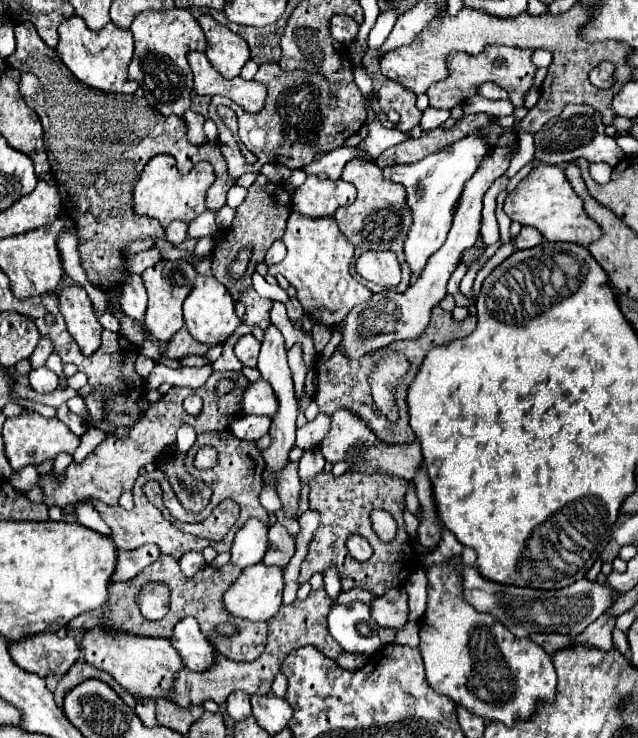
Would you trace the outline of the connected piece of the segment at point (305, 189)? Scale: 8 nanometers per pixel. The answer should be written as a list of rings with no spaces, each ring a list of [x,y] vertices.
[[[310,174],[306,182],[296,188],[292,208],[304,216],[320,218],[320,216],[332,216],[336,208],[352,204],[356,198],[356,188],[350,182],[338,180],[320,180],[318,176]]]

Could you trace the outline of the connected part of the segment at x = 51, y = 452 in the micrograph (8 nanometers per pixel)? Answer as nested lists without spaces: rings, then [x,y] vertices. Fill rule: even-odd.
[[[26,412],[22,416],[8,418],[4,422],[2,434],[4,434],[6,456],[14,470],[20,470],[28,464],[42,464],[48,458],[56,458],[60,452],[72,454],[76,450],[76,446],[80,444],[80,438],[76,434],[72,434],[64,422],[60,422],[58,418],[44,418],[36,412]]]

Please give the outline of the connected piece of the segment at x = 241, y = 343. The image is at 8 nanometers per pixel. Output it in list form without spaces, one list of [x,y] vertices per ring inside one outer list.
[[[252,334],[242,336],[242,338],[236,342],[236,346],[234,346],[234,354],[236,354],[236,358],[242,362],[242,366],[256,368],[258,352],[260,352],[260,342],[258,342]]]

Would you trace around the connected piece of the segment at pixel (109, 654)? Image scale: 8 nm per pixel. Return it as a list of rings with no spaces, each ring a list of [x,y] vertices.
[[[92,628],[82,634],[82,650],[84,660],[108,674],[124,686],[136,698],[164,698],[172,690],[172,676],[184,668],[178,652],[172,648],[170,640],[166,638],[148,638],[148,636],[134,636],[126,632],[104,632],[102,628]]]

